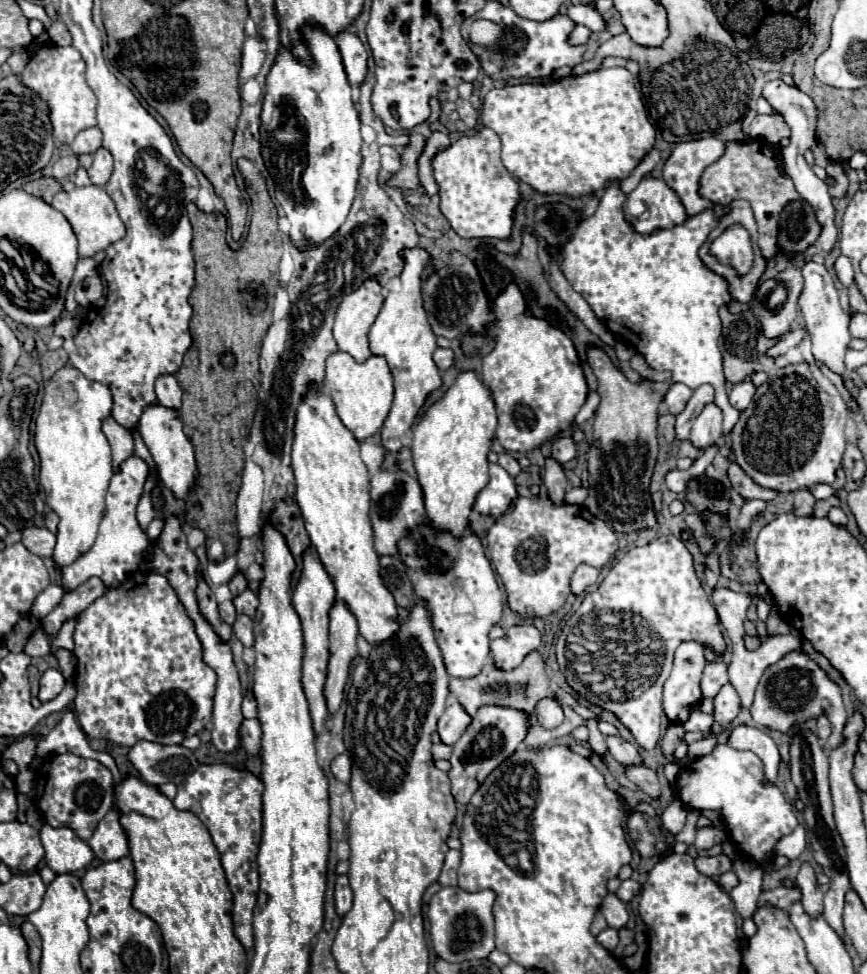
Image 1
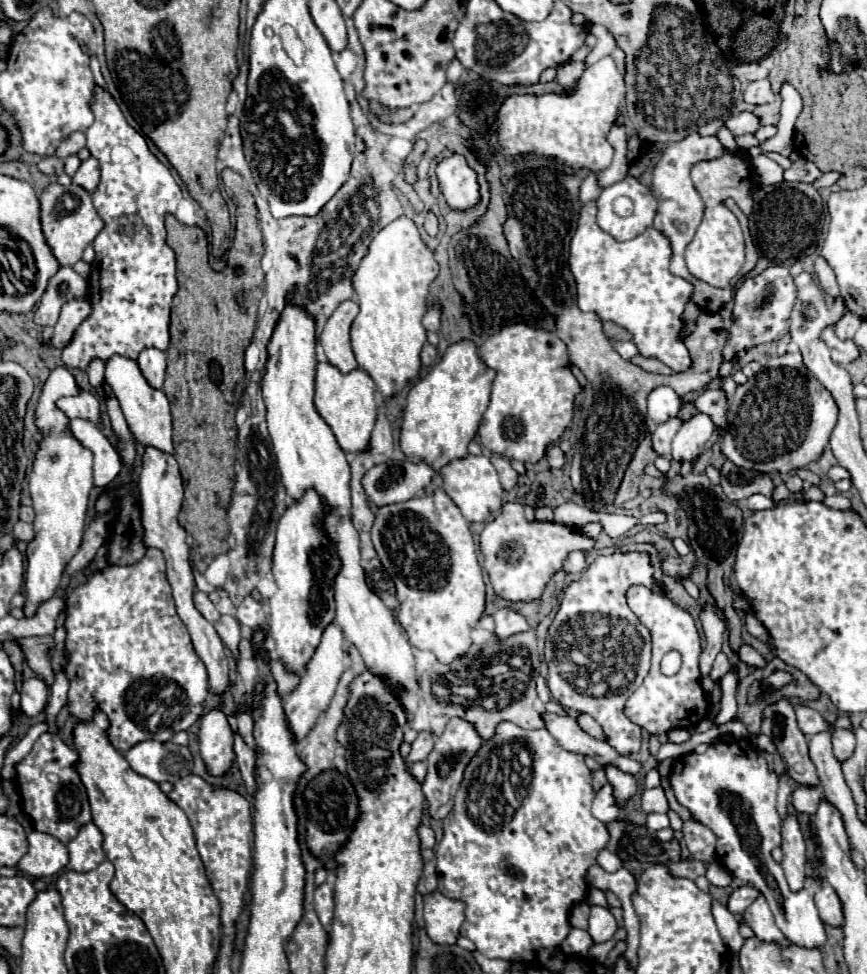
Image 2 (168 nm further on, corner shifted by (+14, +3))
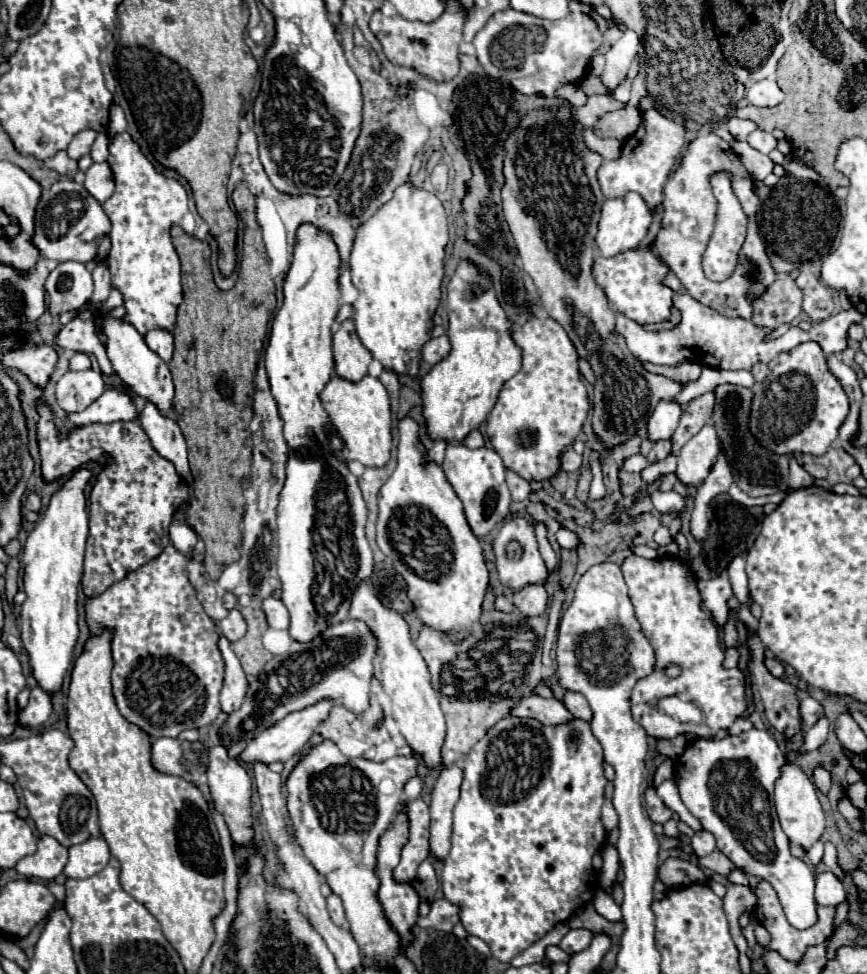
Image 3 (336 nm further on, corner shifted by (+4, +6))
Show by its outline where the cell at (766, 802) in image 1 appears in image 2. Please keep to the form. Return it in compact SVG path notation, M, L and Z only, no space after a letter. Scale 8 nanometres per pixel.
M733 740L733 742L713 742L705 754L685 754L677 758L677 764L673 762L671 768L671 788L675 792L675 798L681 806L689 808L691 818L695 822L705 824L713 830L717 836L717 862L725 866L735 878L741 878L745 882L751 882L753 888L757 888L767 904L771 906L771 912L775 916L777 928L797 946L813 948L825 944L825 930L823 922L817 916L817 908L813 904L813 896L803 888L799 892L793 892L787 884L787 878L783 874L783 868L771 858L771 850L775 846L781 846L781 818L777 814L777 774L769 770L765 756L747 740Z

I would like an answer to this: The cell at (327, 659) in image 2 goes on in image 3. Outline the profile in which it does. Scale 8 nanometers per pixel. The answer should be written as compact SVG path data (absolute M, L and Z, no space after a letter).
M319 701L315 705L309 705L307 709L289 713L287 717L283 717L277 723L273 723L263 733L259 733L253 741L249 741L247 749L239 755L239 759L241 761L249 761L249 763L255 763L255 761L263 761L263 763L281 761L281 763L285 763L285 761L289 761L295 753L299 753L307 745L307 741L311 739L315 729L329 717L331 707L333 707L333 701Z

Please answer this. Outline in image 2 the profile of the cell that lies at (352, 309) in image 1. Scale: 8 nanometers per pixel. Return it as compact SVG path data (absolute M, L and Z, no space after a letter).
M353 300L339 304L339 308L327 320L327 324L319 336L327 362L333 364L335 368L339 368L343 374L347 374L359 366L353 356L351 340L349 340L349 328L351 328L357 312L359 312L359 308Z

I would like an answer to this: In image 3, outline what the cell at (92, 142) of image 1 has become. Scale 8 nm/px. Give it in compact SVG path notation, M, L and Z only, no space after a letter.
M81 131L81 133L77 133L73 137L73 141L69 143L69 147L67 147L69 157L79 159L79 157L87 155L91 151L91 145L93 145L95 137L97 137L97 131Z

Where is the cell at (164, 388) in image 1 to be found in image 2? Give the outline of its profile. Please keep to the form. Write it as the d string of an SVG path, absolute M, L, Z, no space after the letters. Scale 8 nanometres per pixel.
M145 348L141 350L137 362L141 364L141 372L145 372L145 378L153 388L163 388L163 376L165 376L165 352L157 348Z

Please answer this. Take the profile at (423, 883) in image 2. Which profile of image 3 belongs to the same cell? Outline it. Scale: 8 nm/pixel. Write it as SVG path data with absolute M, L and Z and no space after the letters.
M425 859L421 865L419 865L419 871L417 871L417 879L415 879L415 889L421 897L421 901L427 901L431 903L435 899L435 893L439 889L439 881L437 881L437 875L435 875L435 869L433 869L433 861L431 859Z

